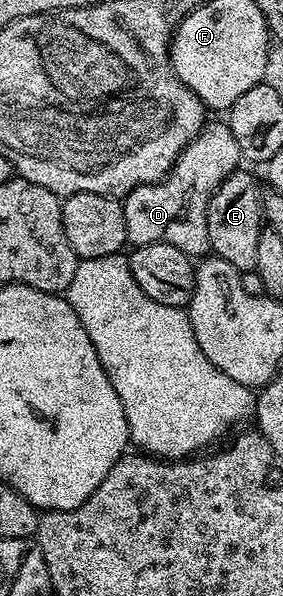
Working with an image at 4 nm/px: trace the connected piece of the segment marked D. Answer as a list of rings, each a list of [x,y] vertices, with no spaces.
[[[210,121],[183,148],[183,152],[160,182],[135,188],[123,199],[127,239],[133,246],[166,242],[197,260],[210,253],[207,208],[219,184],[242,165],[241,149],[235,144],[228,121]]]

